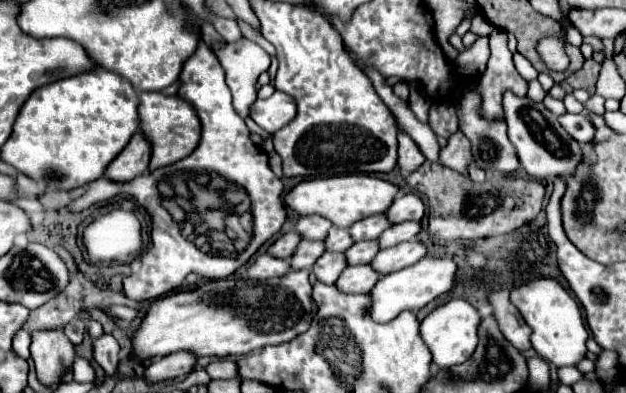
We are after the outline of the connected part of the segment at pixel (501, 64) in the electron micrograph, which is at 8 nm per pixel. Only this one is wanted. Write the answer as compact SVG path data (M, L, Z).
M494 28L490 34L490 60L486 70L476 80L476 92L480 94L480 110L486 120L504 120L502 94L506 90L516 96L526 96L528 82L514 68L512 52L506 46L506 32Z

